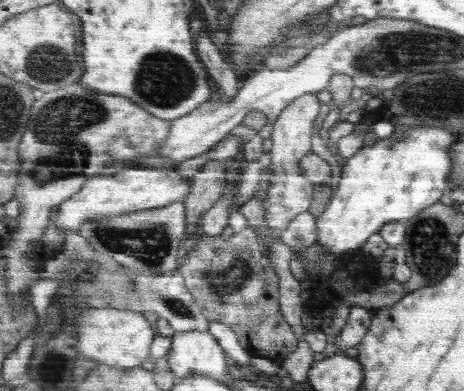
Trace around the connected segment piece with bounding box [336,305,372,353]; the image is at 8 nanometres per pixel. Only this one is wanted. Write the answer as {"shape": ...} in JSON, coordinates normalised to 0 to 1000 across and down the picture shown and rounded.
{"shape":[[[763,780],[752,790],[754,808],[744,821],[746,829],[741,829],[733,852],[724,857],[724,885],[739,903],[763,900],[765,885],[776,880],[776,870],[784,864],[802,813],[802,803],[776,783]]]}

